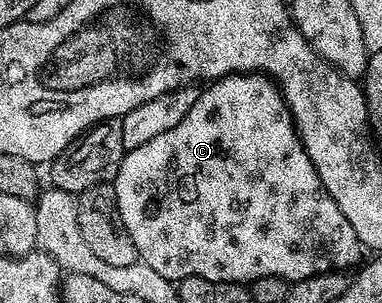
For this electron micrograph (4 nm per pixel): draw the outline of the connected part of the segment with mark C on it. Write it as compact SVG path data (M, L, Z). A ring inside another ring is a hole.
M230 73L227 77L218 77L216 81L206 84L198 92L195 103L191 103L191 111L187 111L187 115L183 115L183 119L179 119L179 123L175 123L171 131L163 131L163 135L155 135L151 143L143 143L143 147L135 147L126 152L117 177L111 184L119 203L119 215L123 215L127 235L131 235L131 243L135 243L138 258L144 265L151 267L151 271L159 271L163 279L174 283L188 277L252 283L263 275L279 275L292 283L324 273L352 270L352 265L363 254L359 235L355 235L355 230L351 228L351 223L347 223L343 211L335 207L335 199L327 195L311 163L301 137L297 134L297 128L293 125L293 116L289 113L285 97L277 88L277 82L260 73Z

